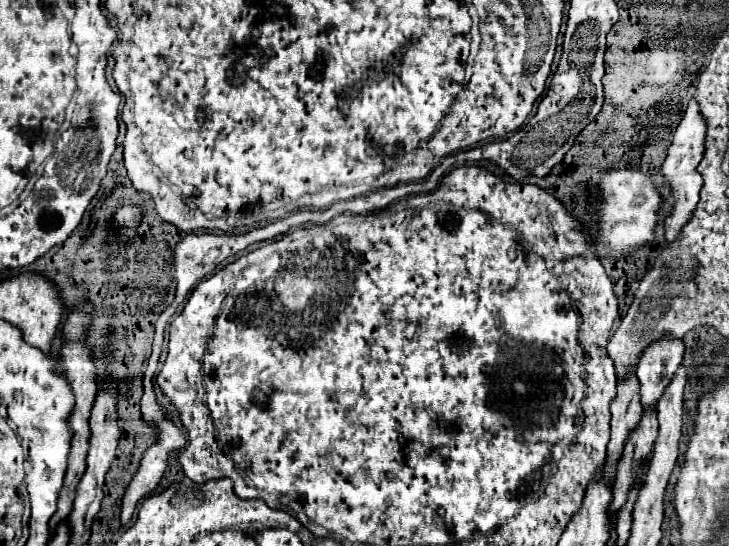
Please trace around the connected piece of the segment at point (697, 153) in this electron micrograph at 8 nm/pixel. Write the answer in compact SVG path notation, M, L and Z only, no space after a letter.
M690 99L690 105L686 107L686 115L682 117L682 123L678 123L674 135L672 135L672 145L668 149L668 157L662 165L662 173L664 177L670 181L672 189L674 189L674 199L676 199L676 205L674 205L674 211L666 217L666 247L670 243L674 243L676 239L680 239L680 233L682 229L690 223L692 219L692 213L700 201L700 189L704 185L702 181L702 175L696 171L698 163L702 161L702 155L704 155L704 139L706 139L706 119L702 117L700 113L700 105L694 99Z

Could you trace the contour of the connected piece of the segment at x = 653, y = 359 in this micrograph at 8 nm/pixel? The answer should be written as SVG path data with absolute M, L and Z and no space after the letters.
M670 339L648 347L638 363L636 377L640 381L640 403L642 407L654 407L664 393L664 387L670 385L676 369L684 357L684 343L680 339Z

